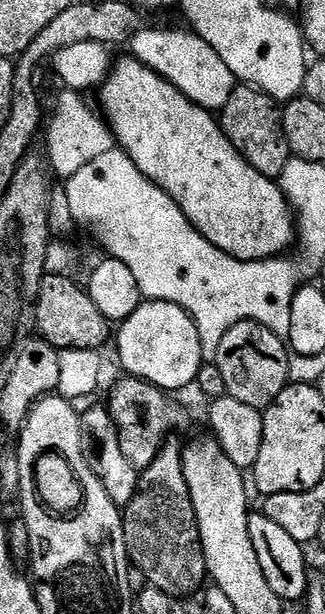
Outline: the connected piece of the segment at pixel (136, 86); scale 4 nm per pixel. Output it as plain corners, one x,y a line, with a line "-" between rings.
117,57
98,93
99,109
112,128
115,145
125,150
134,164
138,164
138,172
142,172
142,176
172,197
174,204
182,208
186,220
190,220
192,227
210,240
214,248
240,262
265,262
267,258
287,255
293,249
298,238
296,220
279,181
262,176
258,168
250,168
250,164
246,164
234,144
230,144
224,135
213,111
191,102
179,88
160,75
159,69
152,67
151,70
136,58

